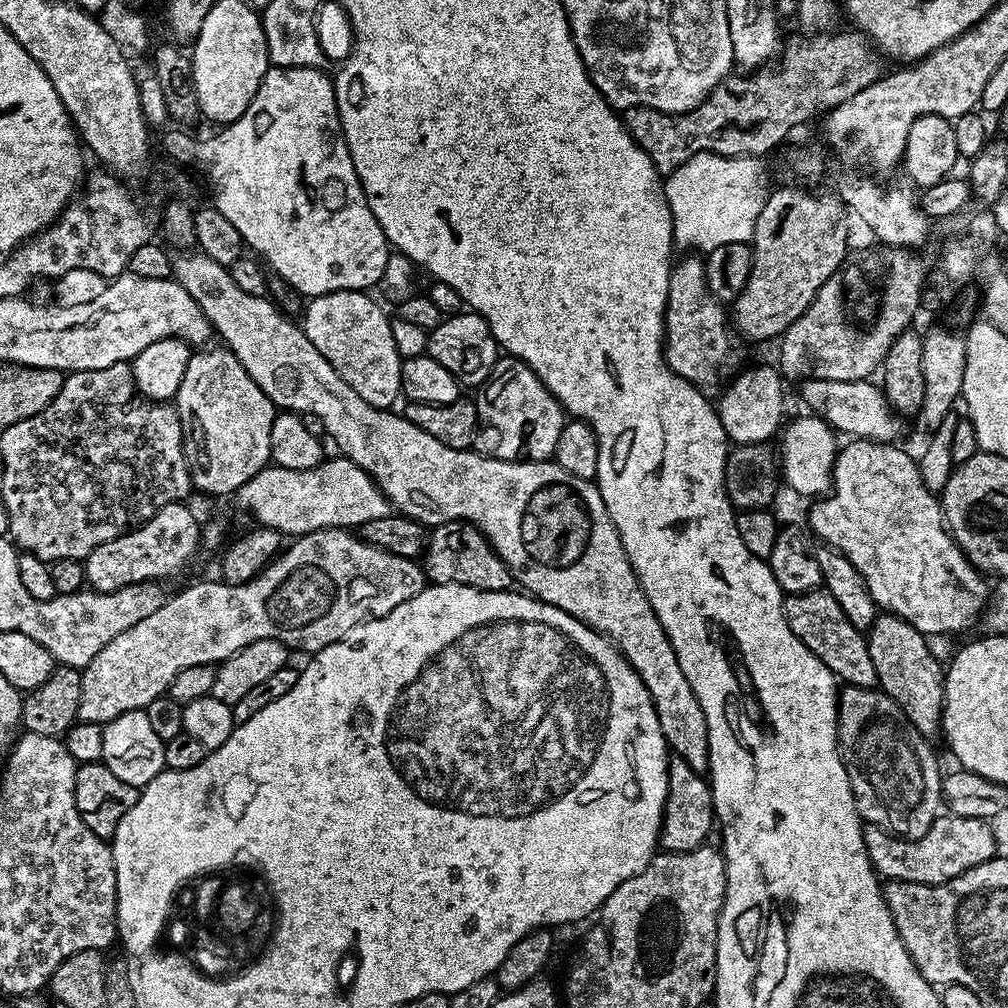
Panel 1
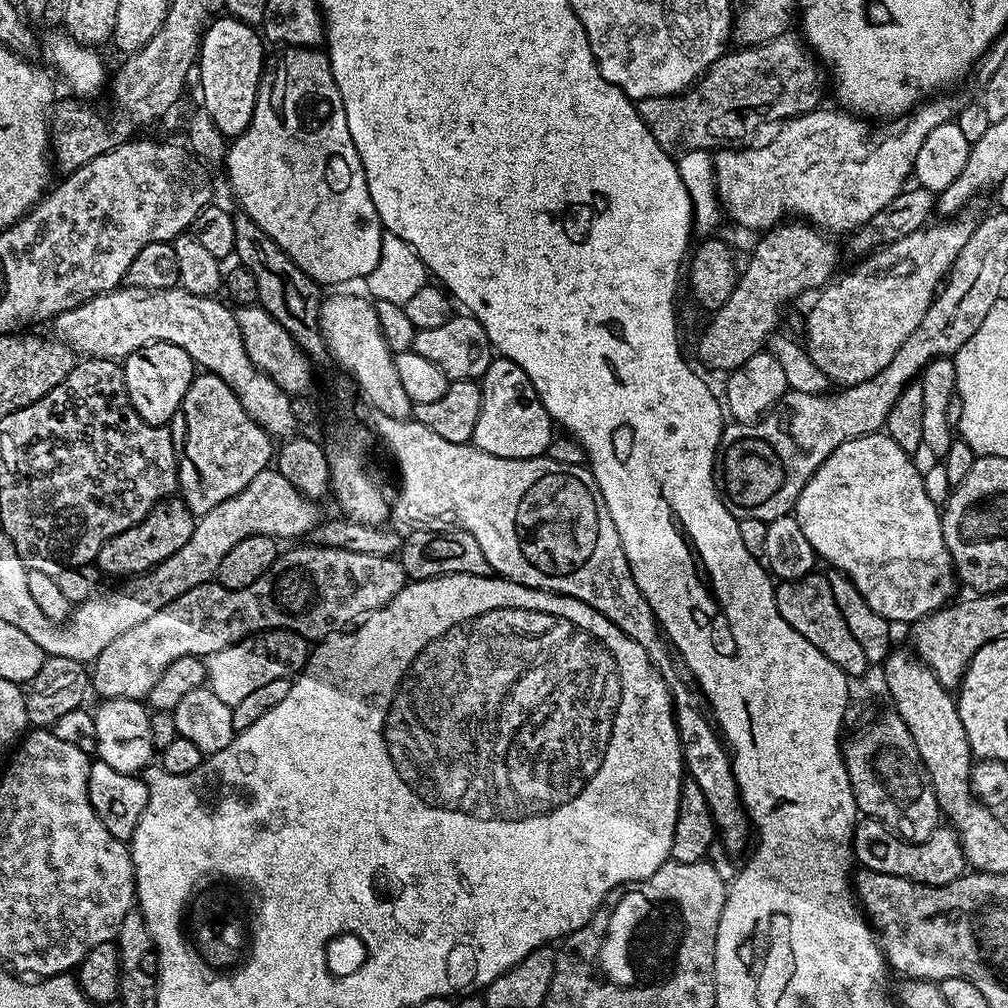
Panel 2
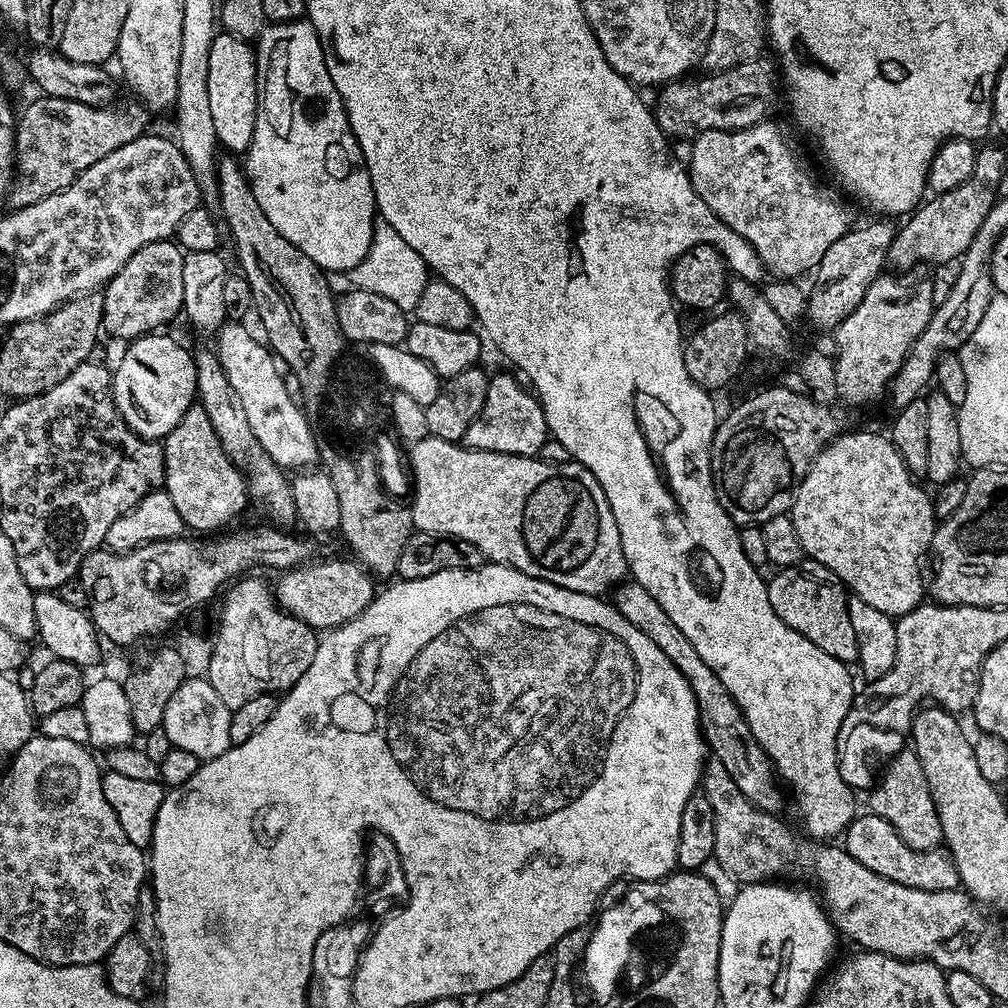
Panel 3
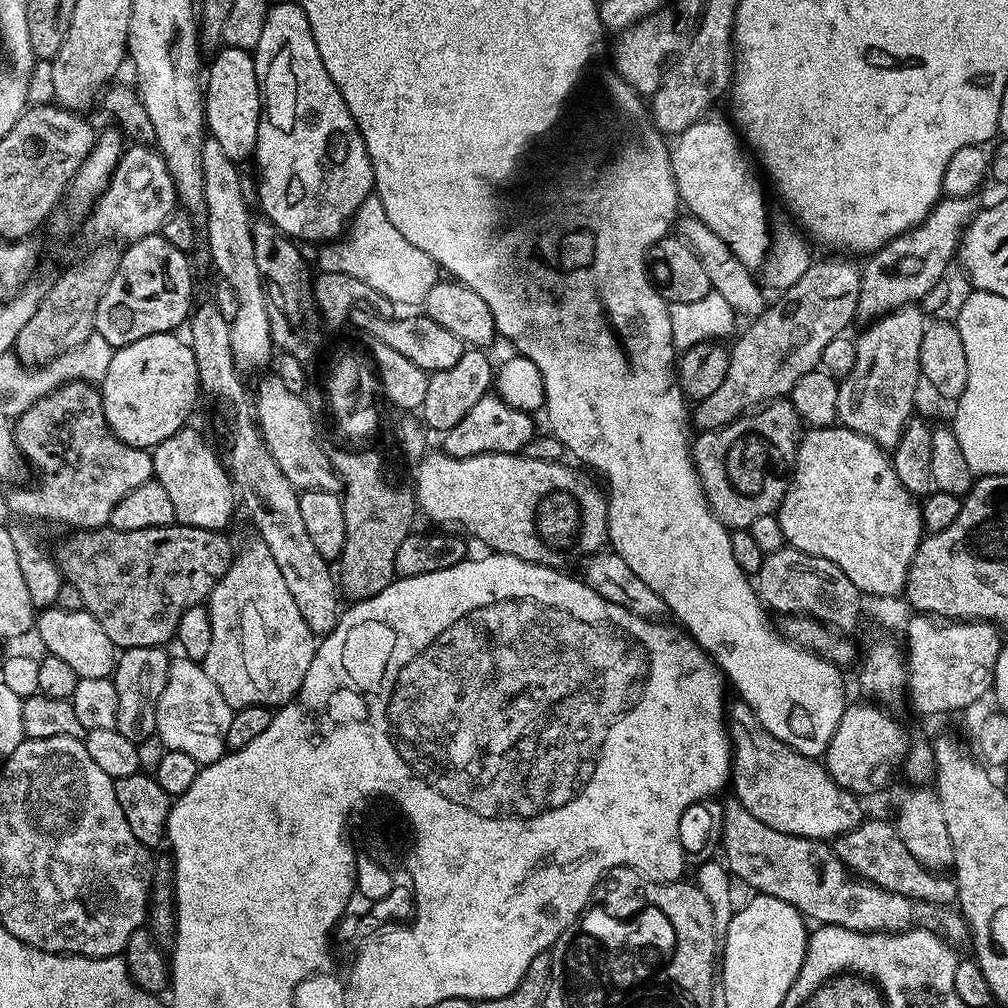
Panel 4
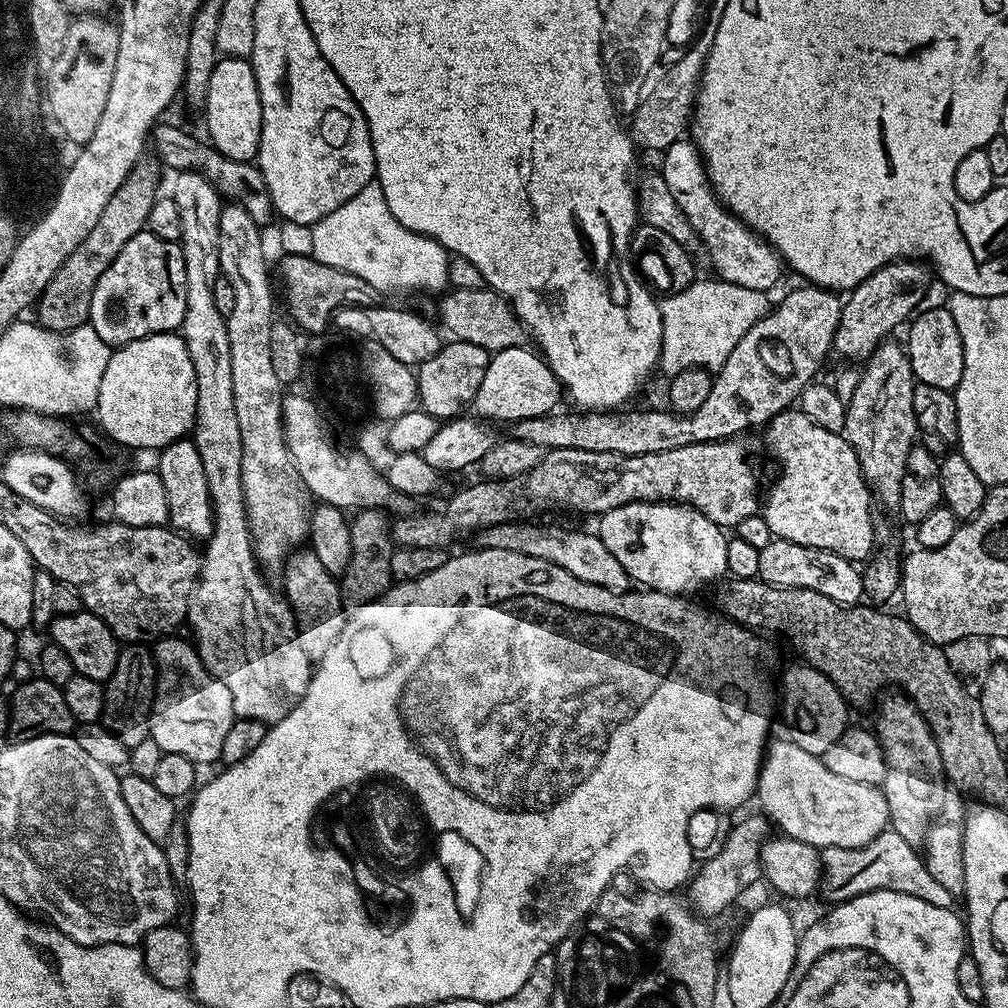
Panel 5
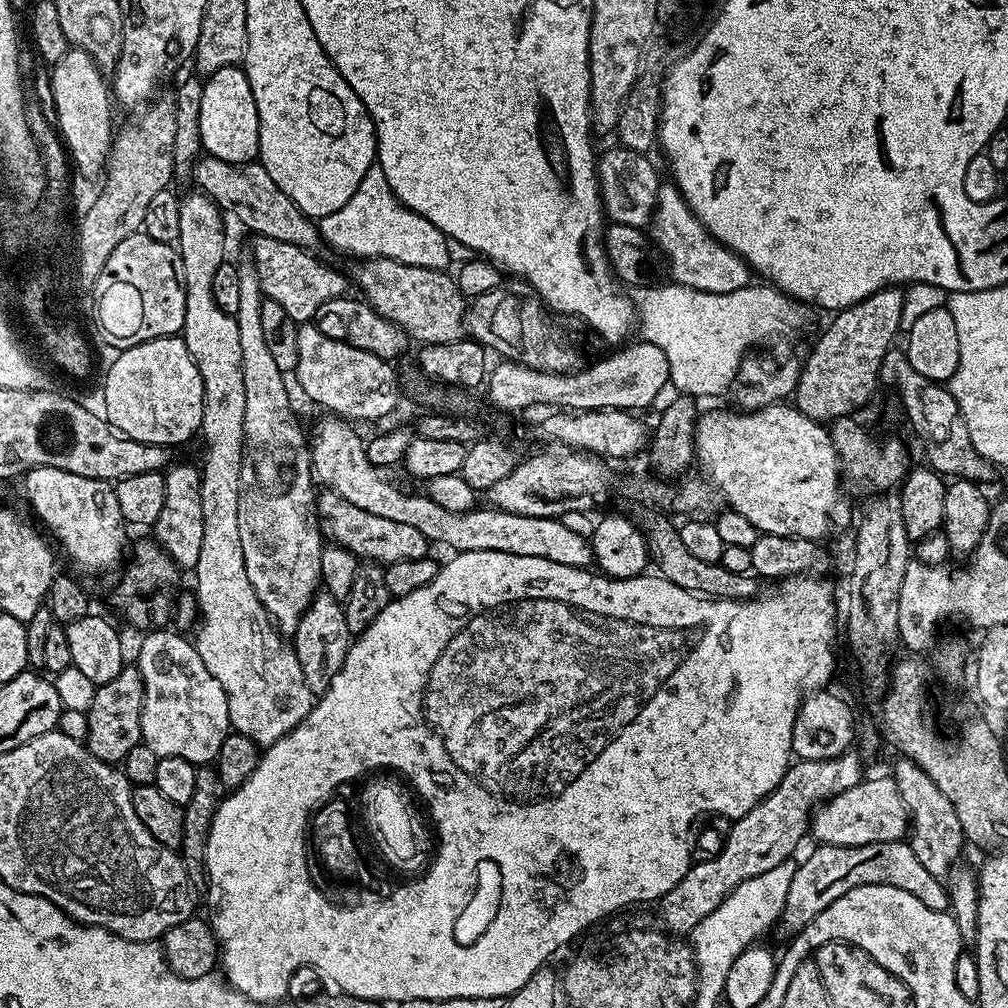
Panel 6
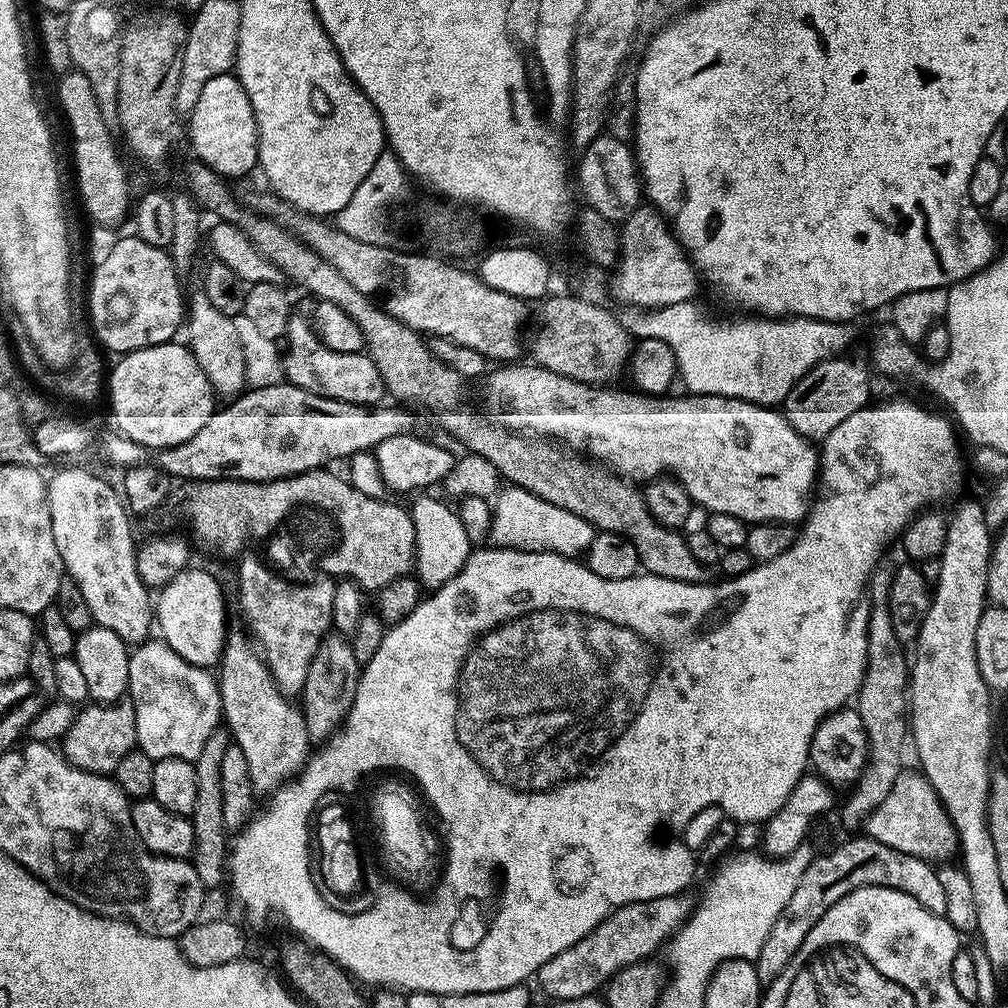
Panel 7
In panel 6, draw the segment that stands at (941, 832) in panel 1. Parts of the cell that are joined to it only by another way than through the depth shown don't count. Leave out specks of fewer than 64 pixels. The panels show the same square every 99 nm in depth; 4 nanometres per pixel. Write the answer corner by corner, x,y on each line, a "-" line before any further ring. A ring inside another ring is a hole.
891,840
870,842
866,846
820,844
796,865
796,873
790,881
790,894
786,894
786,906
778,921
779,927
784,927
788,934
801,932
811,920
822,914
822,910
826,910
826,906
830,906
830,902
838,902
842,894
850,894
850,890
858,886
871,884
898,886
898,890
906,890
906,894
914,894
918,902
930,906
930,910
949,911
947,887
941,877
930,874
930,870
918,862
918,854
914,854
911,843

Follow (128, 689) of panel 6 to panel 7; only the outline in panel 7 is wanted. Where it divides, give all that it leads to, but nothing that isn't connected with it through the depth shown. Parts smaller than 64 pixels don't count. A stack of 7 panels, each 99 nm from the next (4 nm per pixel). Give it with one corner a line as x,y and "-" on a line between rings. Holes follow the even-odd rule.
121,698
114,704
92,702
81,707
75,722
66,730
62,739
64,756
74,767
105,774
115,773
118,762
122,762
122,758
126,758
126,754
130,754
136,747
134,706
127,698

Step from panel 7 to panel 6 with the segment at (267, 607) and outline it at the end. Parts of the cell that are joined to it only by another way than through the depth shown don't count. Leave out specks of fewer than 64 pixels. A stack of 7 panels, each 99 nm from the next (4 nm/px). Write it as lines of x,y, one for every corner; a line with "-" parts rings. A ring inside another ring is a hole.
244,258
236,264
236,269
241,296
235,318
238,338
242,341
242,378
246,382
244,457
238,478
242,562
246,562
246,578
250,578
250,586
254,586
254,594
258,594
258,602
262,602
268,617
281,633
292,634
322,584
318,488
312,474
306,432
304,436
292,414
292,400
284,385
285,373
278,370
262,334
262,302
266,297
260,291
256,265

